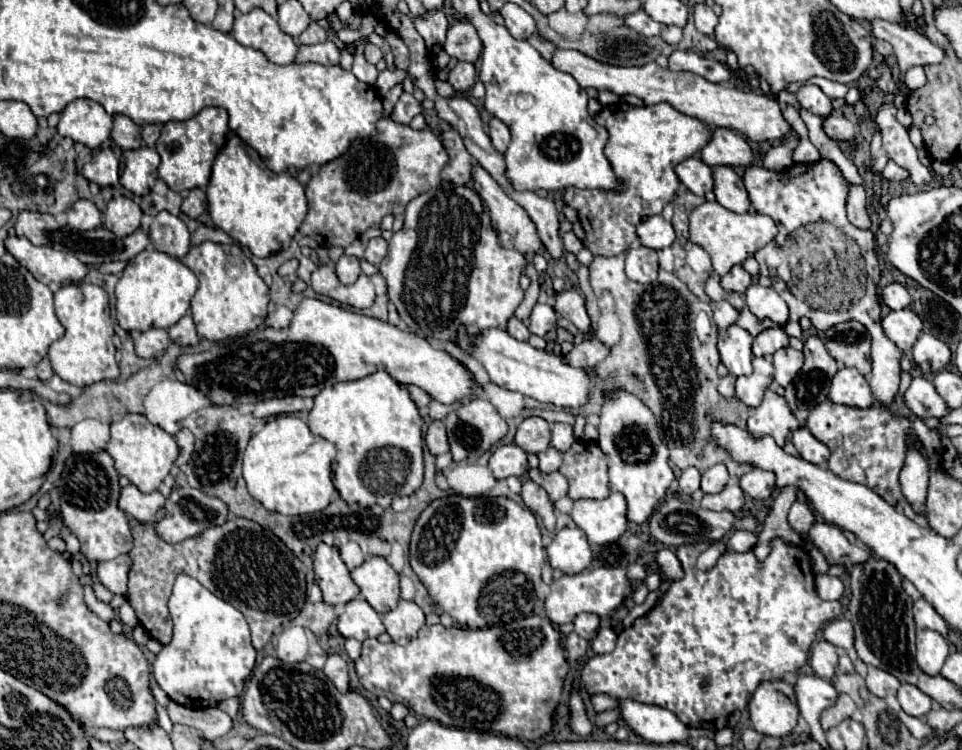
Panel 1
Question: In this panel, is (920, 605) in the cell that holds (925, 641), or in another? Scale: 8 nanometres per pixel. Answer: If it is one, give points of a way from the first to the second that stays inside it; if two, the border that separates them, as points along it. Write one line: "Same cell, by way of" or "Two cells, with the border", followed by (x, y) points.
Two cells, with the border (917, 629), (933, 630), (939, 632), (944, 638), (947, 638)

